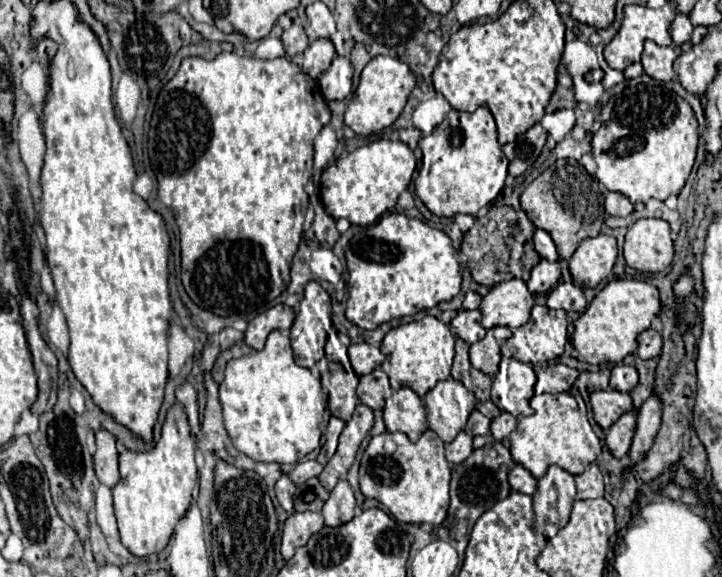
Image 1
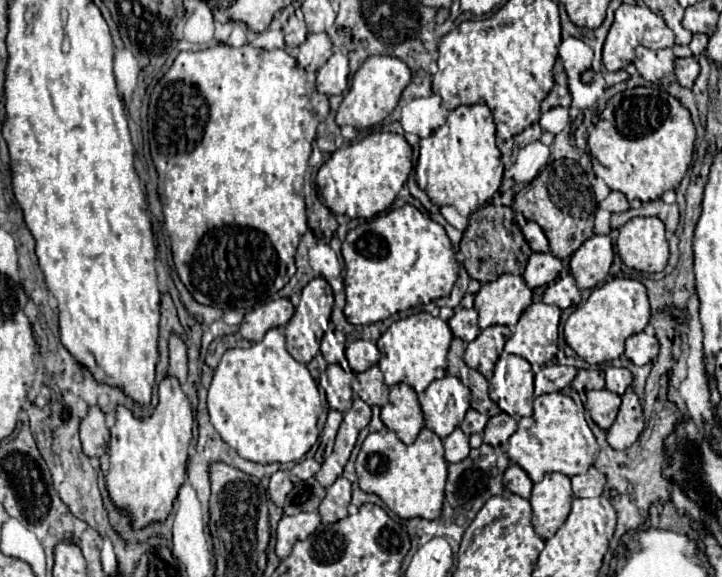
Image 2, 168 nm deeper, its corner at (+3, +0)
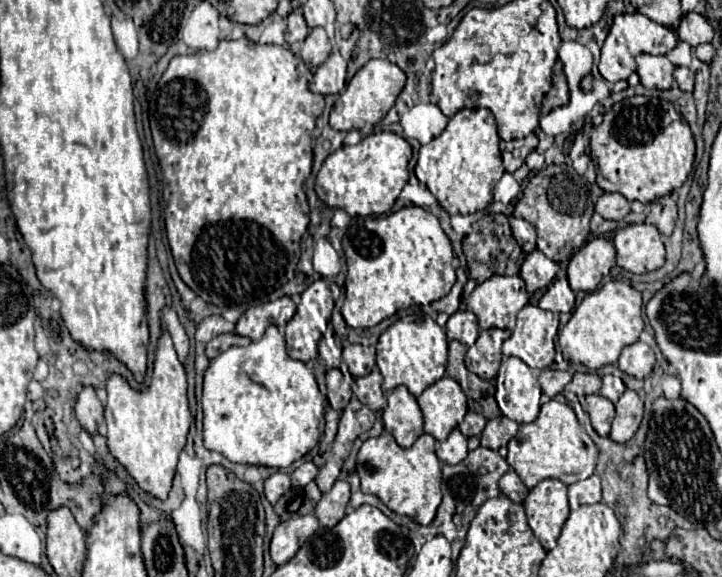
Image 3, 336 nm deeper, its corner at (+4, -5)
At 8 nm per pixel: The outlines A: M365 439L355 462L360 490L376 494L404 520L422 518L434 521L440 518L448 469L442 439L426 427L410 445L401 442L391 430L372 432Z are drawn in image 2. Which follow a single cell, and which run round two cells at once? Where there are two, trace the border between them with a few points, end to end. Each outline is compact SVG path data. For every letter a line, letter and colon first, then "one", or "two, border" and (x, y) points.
A: one

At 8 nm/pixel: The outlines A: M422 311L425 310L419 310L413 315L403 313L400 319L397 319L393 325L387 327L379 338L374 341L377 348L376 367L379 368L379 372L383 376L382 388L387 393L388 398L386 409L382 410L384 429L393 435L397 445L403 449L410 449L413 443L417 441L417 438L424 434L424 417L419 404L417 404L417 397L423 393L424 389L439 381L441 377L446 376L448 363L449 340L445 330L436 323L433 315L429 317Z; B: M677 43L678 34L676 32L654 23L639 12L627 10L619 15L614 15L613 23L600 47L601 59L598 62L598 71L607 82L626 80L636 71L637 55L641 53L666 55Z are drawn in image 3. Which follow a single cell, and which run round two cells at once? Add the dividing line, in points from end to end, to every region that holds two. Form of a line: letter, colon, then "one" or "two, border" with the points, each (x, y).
A: two, border (387, 393), (398, 384), (402, 384), (416, 398)
B: one

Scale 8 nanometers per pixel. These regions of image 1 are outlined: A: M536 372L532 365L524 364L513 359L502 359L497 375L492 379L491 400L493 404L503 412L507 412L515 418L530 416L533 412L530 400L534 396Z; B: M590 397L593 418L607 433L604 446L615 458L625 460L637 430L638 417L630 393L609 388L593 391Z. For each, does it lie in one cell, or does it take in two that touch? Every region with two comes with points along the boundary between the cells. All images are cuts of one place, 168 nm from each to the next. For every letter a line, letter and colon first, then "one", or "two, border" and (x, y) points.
A: one
B: two, border (632, 410), (625, 411), (605, 430)

